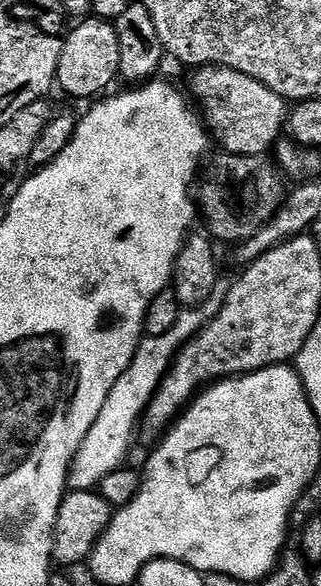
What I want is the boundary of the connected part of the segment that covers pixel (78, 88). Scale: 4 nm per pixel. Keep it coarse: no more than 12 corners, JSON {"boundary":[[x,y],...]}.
{"boundary":[[86,16],[62,43],[56,86],[105,95],[119,77],[113,21]]}

